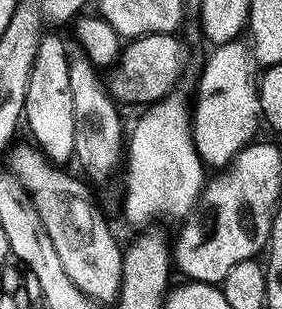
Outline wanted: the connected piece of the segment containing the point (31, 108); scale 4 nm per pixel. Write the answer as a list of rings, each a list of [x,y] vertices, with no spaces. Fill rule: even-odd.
[[[42,37],[39,52],[35,56],[31,80],[27,84],[24,125],[29,125],[34,138],[32,141],[54,164],[65,164],[68,158],[70,161],[76,148],[75,104],[69,75],[70,61],[70,55],[65,55],[65,46],[59,39]]]

